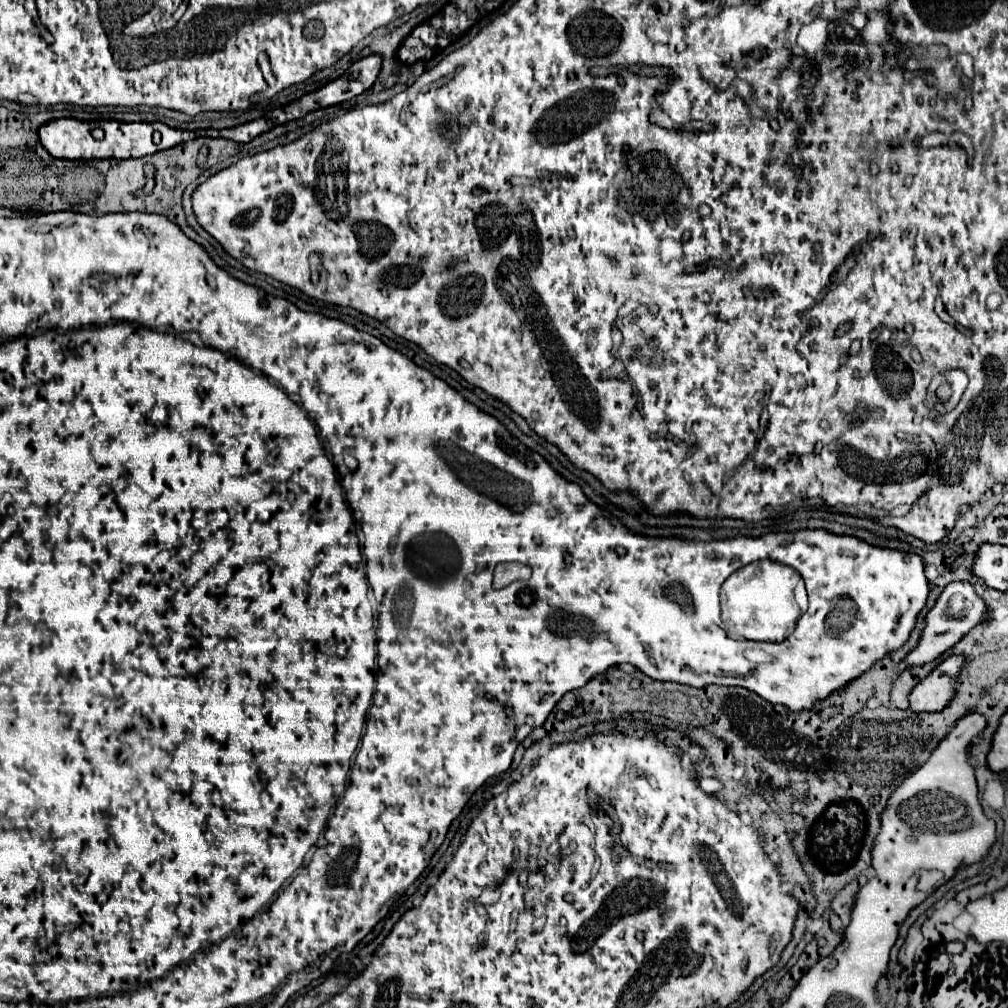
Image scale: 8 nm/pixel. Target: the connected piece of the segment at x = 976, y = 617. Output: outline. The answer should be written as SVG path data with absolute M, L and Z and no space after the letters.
M967 581L949 583L945 587L945 591L941 593L941 597L937 599L935 607L929 611L927 627L925 627L925 631L921 635L921 641L919 641L917 649L913 649L907 655L907 663L911 667L917 667L917 665L925 665L925 663L937 659L941 653L945 653L957 641L961 641L975 625L979 625L979 623L983 623L987 619L991 619L991 613L987 609L987 603L975 593L973 583L967 583Z

